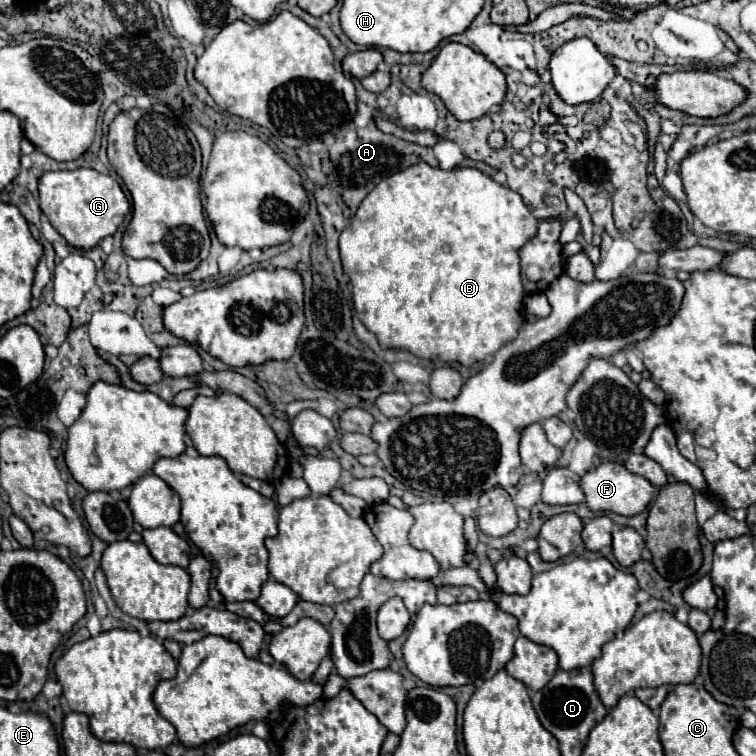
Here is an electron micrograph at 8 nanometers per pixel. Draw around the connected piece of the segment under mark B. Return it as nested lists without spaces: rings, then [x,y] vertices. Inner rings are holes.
[[[420,162],[414,164],[402,172],[396,172],[388,178],[384,178],[360,204],[358,212],[352,216],[350,226],[344,228],[340,234],[340,258],[342,268],[350,278],[352,284],[352,300],[354,310],[360,318],[360,322],[378,338],[382,348],[392,350],[408,350],[410,354],[422,358],[422,360],[440,360],[444,364],[462,364],[470,368],[474,362],[482,362],[484,358],[492,356],[502,348],[504,344],[510,344],[518,328],[524,324],[524,286],[520,278],[520,256],[518,250],[536,236],[538,220],[532,216],[532,212],[526,208],[518,192],[512,192],[508,186],[502,186],[494,182],[490,176],[482,174],[476,168],[454,168],[454,170],[442,170],[442,168],[430,168],[428,164]]]

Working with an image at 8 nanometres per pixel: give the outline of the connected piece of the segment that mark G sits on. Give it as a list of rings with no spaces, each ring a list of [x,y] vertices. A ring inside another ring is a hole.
[[[92,168],[44,172],[38,180],[38,192],[40,210],[46,214],[50,224],[68,244],[84,250],[94,248],[104,236],[112,236],[130,210],[120,184],[112,176],[100,174]]]

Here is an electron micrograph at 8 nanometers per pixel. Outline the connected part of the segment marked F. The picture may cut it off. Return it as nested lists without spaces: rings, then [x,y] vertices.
[[[604,462],[598,468],[590,470],[586,476],[582,476],[580,488],[586,496],[586,506],[590,510],[614,512],[614,514],[622,514],[622,516],[636,516],[642,510],[646,510],[646,506],[652,500],[652,490],[654,490],[654,486],[648,480],[628,472],[622,464],[614,464],[614,462]]]

